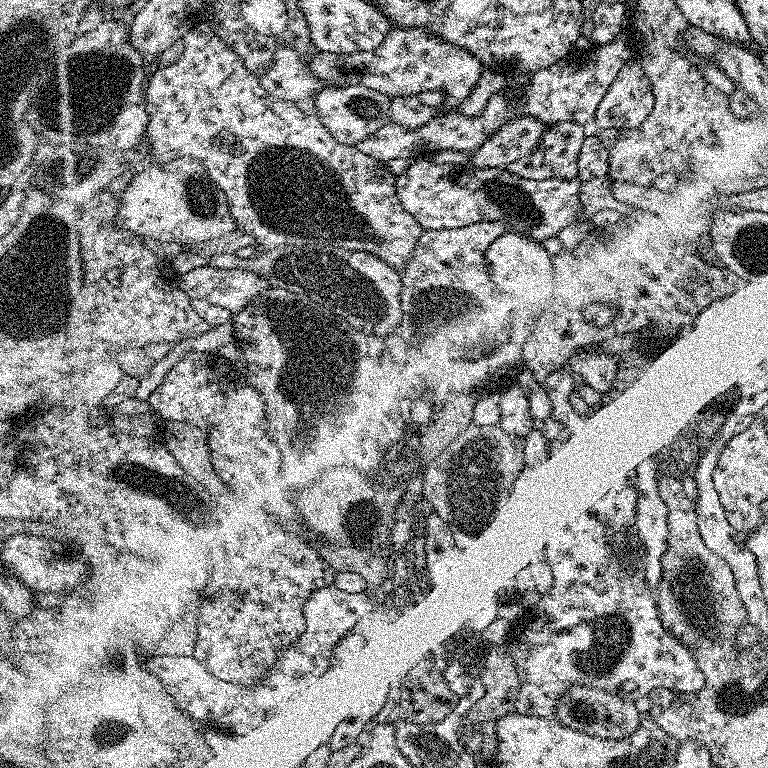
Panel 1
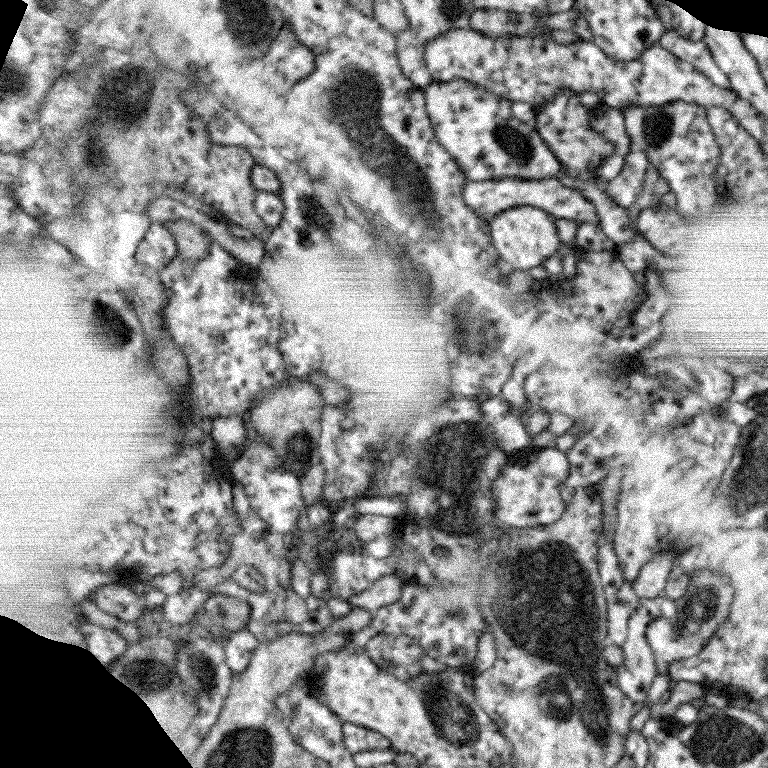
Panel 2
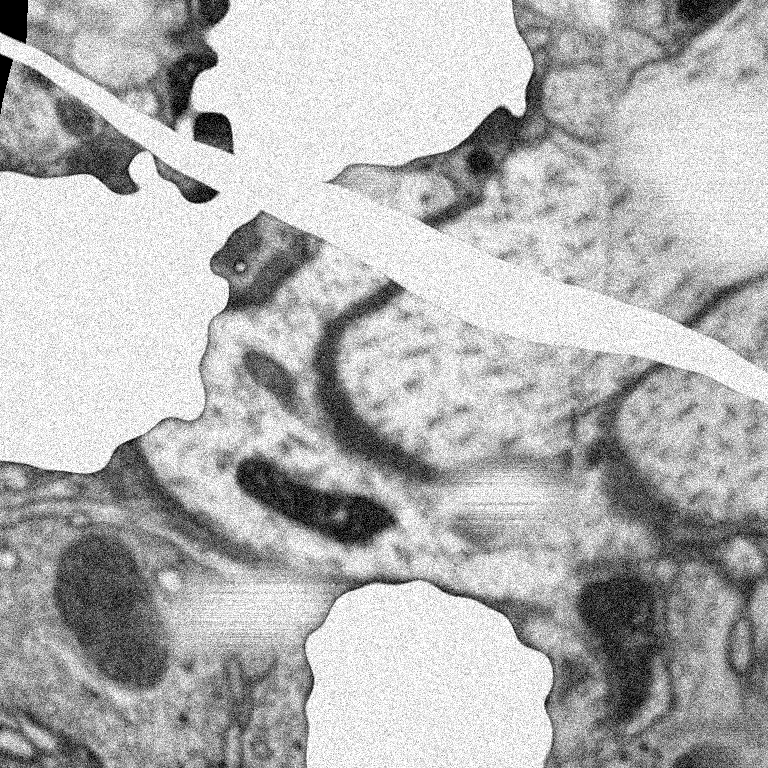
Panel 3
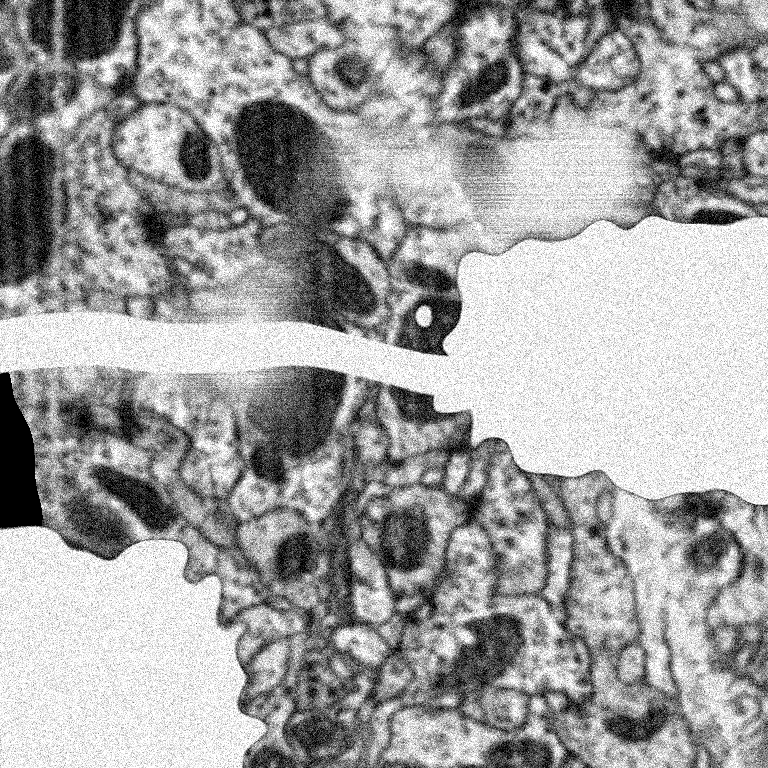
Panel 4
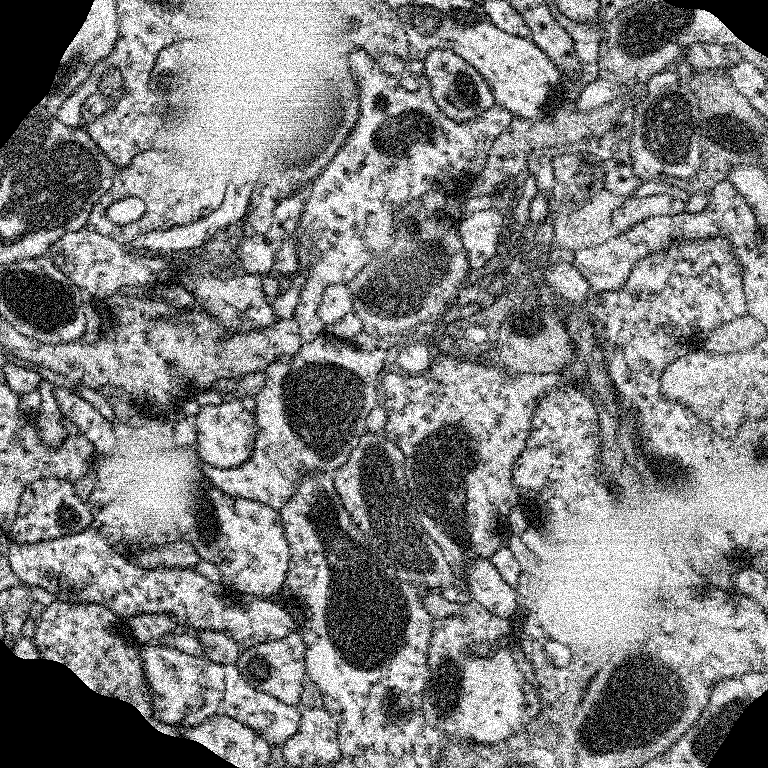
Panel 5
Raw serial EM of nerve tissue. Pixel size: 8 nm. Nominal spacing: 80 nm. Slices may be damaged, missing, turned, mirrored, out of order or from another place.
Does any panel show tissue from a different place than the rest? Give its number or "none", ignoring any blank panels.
3

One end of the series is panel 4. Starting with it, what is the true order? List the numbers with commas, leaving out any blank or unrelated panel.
4, 1, 5, 2

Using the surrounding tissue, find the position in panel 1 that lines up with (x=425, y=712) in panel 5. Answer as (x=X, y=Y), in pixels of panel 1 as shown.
(x=200, y=154)

